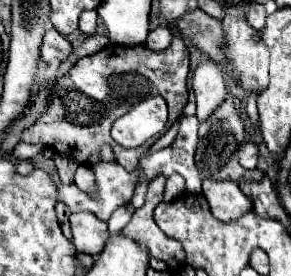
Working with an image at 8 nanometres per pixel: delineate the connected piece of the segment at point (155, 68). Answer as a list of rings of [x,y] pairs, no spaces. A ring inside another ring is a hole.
[[[173,33],[173,41],[165,51],[151,51],[145,45],[137,47],[121,47],[121,45],[107,45],[103,51],[79,59],[67,75],[55,79],[51,93],[47,97],[49,107],[47,111],[37,117],[37,121],[21,133],[21,141],[25,143],[45,143],[47,147],[65,153],[69,157],[81,153],[83,161],[87,159],[91,165],[101,161],[97,151],[103,143],[109,143],[115,151],[115,159],[125,169],[135,169],[139,157],[145,155],[151,143],[145,143],[137,149],[125,149],[117,145],[111,137],[113,123],[123,117],[133,105],[139,101],[161,95],[169,105],[169,121],[165,131],[181,117],[187,101],[187,75],[189,75],[189,55],[187,45],[179,33]]]

